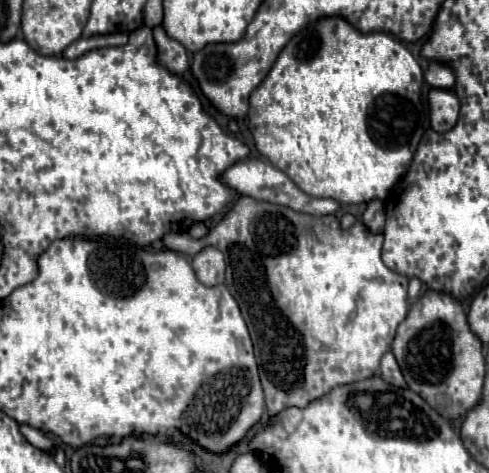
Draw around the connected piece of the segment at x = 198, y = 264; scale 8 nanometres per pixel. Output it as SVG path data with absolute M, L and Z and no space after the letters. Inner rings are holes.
M205 248L201 250L195 258L193 258L193 270L197 274L197 278L205 284L205 286L217 286L223 284L225 278L225 262L223 262L223 254L215 248Z

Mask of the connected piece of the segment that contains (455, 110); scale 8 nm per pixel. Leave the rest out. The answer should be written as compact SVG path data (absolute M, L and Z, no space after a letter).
M431 90L428 96L429 118L435 132L449 132L459 116L459 100L451 90Z

